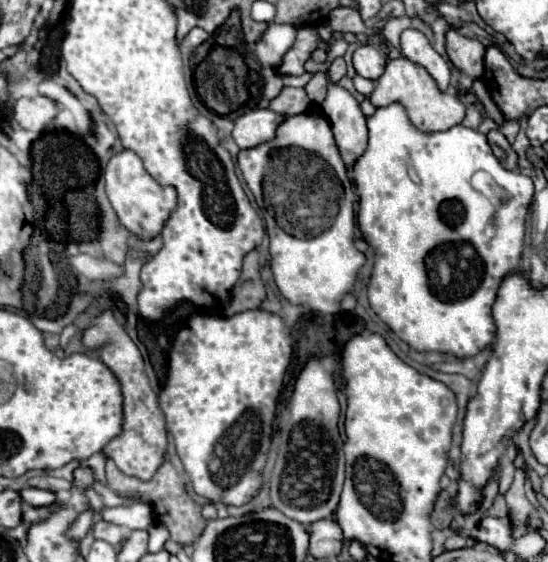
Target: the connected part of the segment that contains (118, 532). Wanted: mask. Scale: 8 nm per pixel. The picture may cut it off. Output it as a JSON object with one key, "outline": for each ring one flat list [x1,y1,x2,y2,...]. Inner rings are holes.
{"outline":[[101,520,101,522,93,524,93,536,97,540,105,540,109,544,119,544,125,538,125,530,121,526,115,526,111,522]]}

